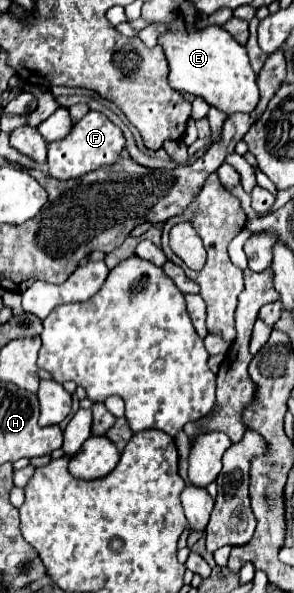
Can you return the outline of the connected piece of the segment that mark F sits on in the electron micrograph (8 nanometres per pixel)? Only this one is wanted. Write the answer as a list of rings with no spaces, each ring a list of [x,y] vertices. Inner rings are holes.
[[[89,111],[83,119],[79,119],[71,127],[67,137],[63,137],[61,141],[51,141],[47,149],[49,149],[49,159],[47,159],[49,175],[59,181],[67,181],[67,179],[77,179],[93,169],[111,167],[125,149],[125,137],[121,129],[113,121],[109,121],[105,113]]]

